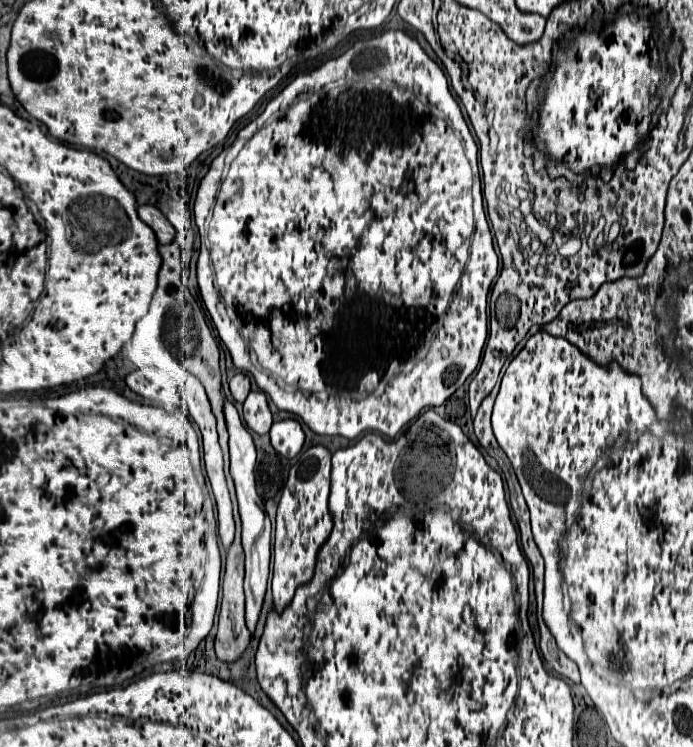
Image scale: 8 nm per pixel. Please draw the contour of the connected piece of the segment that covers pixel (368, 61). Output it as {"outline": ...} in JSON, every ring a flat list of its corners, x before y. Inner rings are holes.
{"outline":[[388,29,373,39,355,42,343,55,329,59,310,72,299,74,267,105,263,115,259,115,239,133,239,137,244,137,245,145,229,165,227,177,221,179,225,159,223,151,201,179,193,208,197,229,200,229,200,234,205,232,209,241,209,249,200,250,197,281,219,339,229,349,233,365,237,369,247,369,255,377,257,387,271,397,277,409,301,417,313,433,355,439,363,431,375,431,393,439,425,407,443,405,477,369,488,337,488,295,497,277,497,253,483,206,478,146,469,133,459,103,449,91,443,69,429,59,417,39,403,30],[313,299,319,299,319,315,307,315,313,309],[427,347,427,355,419,359,409,373,397,373,387,383,383,395,375,397,371,393,363,397,359,387,367,381,367,377,395,373,401,369,401,359,411,359,411,351]]}

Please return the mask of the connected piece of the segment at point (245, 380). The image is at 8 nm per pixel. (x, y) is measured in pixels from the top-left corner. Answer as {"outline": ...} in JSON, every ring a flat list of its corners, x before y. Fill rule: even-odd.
{"outline":[[243,373,235,375,235,377,229,381,229,389,231,389,233,399,235,399,235,401,239,401,239,403,243,403,243,401,245,401,245,397,249,395,249,389,251,389,249,377,247,377,247,375,243,375]]}

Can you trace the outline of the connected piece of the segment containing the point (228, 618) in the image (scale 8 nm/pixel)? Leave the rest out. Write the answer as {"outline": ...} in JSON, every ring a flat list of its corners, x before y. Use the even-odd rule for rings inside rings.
{"outline":[[227,431,227,453,223,453,224,471,227,481,227,486,233,504,233,517,235,521,235,537,231,547,227,549,227,559,225,559,225,575,223,575,223,597,221,597,221,611,219,611,219,631,215,637,215,653,221,661,235,661,241,657,241,653,245,651,245,647,249,645,251,633,247,631,245,625,245,597,243,597,243,571,244,566,244,551,241,544,241,520,239,515,236,492,232,477,230,475,230,458,228,447,228,431]]}

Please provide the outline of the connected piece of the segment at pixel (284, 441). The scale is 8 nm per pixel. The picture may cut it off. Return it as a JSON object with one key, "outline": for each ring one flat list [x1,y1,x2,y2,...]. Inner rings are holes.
{"outline":[[285,419,285,421,273,423,269,435,271,435,273,449,287,459,293,459,301,451,303,441,305,441,303,429,301,429,299,421,295,421,295,419]]}

